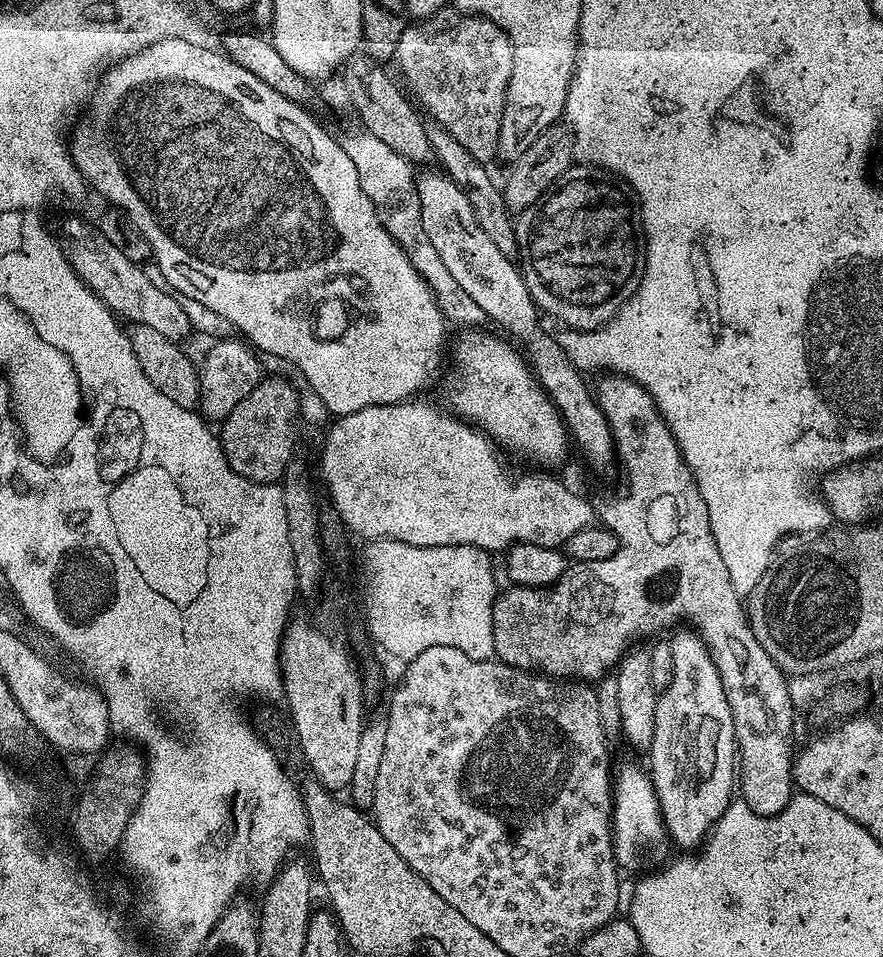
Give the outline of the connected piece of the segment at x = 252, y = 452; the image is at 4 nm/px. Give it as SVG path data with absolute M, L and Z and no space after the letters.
M265 375L230 410L219 429L220 445L224 448L226 462L242 478L255 484L275 484L283 481L284 471L293 463L292 439L298 425L300 394L291 379L281 375Z

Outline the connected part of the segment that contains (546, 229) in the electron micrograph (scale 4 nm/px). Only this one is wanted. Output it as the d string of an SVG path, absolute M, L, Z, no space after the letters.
M577 163L558 177L556 185L537 204L531 204L527 210L519 213L515 217L514 223L519 248L518 267L520 276L524 279L524 286L541 313L545 317L553 316L554 319L561 320L565 324L563 326L565 329L595 332L603 324L613 320L621 306L638 290L638 286L642 282L642 274L646 270L646 254L648 253L644 235L644 215L640 213L640 200L636 197L635 190L625 180L620 179L616 173L609 172L607 168L594 168L587 164Z

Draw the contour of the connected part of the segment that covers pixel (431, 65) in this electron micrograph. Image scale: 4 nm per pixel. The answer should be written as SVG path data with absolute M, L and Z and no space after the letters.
M449 6L443 8L425 20L409 23L398 42L395 59L400 60L400 68L404 71L404 80L412 87L411 95L420 99L419 107L428 111L427 115L437 122L474 158L482 162L497 159L500 151L500 131L502 130L502 114L506 106L506 90L510 82L510 74L514 70L514 50L508 35L494 22L484 16L471 16L458 12Z

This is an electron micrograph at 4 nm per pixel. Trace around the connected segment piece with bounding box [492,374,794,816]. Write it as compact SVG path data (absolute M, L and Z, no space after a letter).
M604 374L597 384L594 384L594 397L597 407L602 414L616 443L614 453L618 464L624 467L624 485L617 490L613 496L604 496L598 504L598 520L605 528L609 528L618 539L620 545L618 550L610 558L602 558L598 562L575 562L569 563L560 573L559 580L551 588L522 588L519 586L508 586L508 589L497 595L492 607L492 622L494 624L494 656L501 664L509 664L512 668L520 668L523 672L539 674L549 678L579 678L584 682L596 682L609 670L615 669L620 661L624 659L625 652L629 651L631 642L635 636L648 636L659 628L672 630L677 627L679 620L689 620L696 635L702 638L707 646L710 658L722 678L722 686L726 690L726 702L730 702L730 710L734 718L734 730L736 731L736 747L738 749L738 796L745 800L752 810L760 816L777 816L786 807L794 795L794 781L792 779L792 765L794 763L794 747L792 748L792 712L794 705L788 693L789 677L778 667L762 650L758 638L754 634L752 625L748 623L739 593L730 582L730 573L726 571L726 562L722 554L718 554L718 542L714 542L714 534L710 530L710 514L706 514L706 502L698 490L698 482L692 477L690 466L685 462L680 453L678 442L670 430L670 426L662 418L654 398L636 380L628 376L617 376L615 374Z

